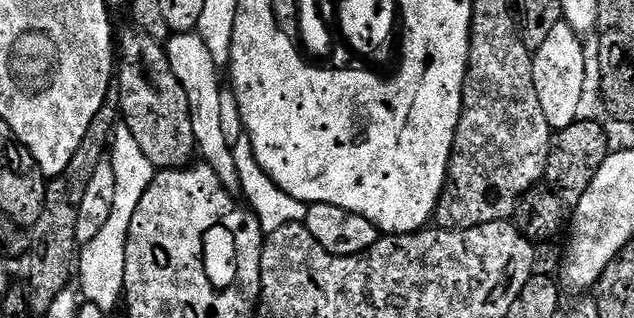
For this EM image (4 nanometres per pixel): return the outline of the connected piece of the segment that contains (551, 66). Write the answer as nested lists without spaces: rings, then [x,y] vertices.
[[[561,21],[554,25],[554,29],[550,29],[550,33],[546,33],[546,41],[542,41],[542,45],[532,55],[532,81],[538,95],[538,105],[553,132],[566,129],[571,123],[577,122],[581,114],[580,102],[584,99],[584,47],[580,44],[580,39],[581,36],[570,24]]]

